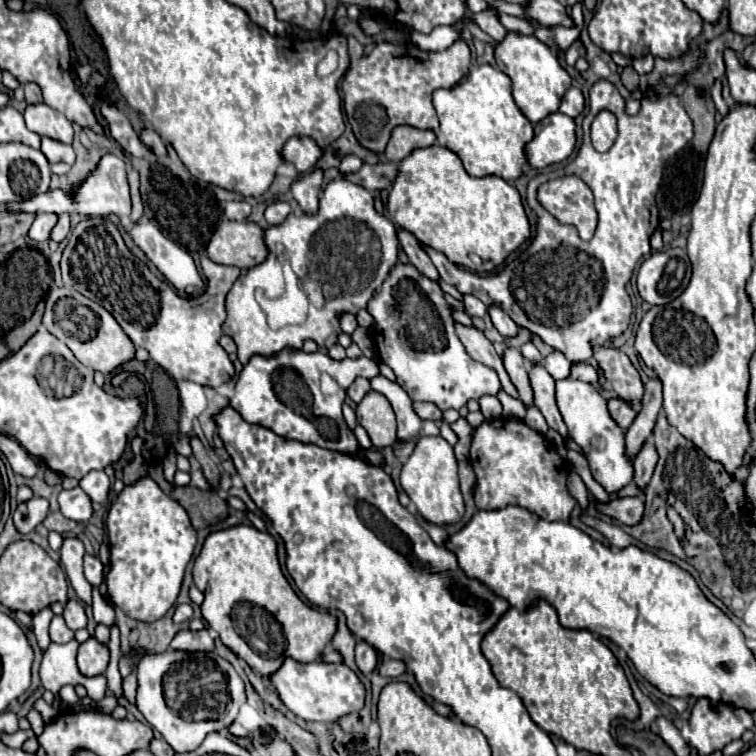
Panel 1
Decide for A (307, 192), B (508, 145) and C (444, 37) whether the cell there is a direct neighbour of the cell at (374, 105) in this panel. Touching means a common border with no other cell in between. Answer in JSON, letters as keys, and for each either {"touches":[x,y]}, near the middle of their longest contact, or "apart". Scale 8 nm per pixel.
{"A":"apart","B":{"touches":[440,88]},"C":{"touches":[436,50]}}

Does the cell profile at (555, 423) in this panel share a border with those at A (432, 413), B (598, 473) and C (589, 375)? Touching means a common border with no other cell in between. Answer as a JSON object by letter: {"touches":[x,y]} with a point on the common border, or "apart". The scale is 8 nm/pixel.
{"A":"apart","B":{"touches":[559,409]},"C":"apart"}

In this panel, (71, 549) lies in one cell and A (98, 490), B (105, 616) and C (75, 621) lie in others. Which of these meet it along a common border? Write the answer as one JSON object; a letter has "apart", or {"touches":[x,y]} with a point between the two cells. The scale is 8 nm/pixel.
{"A":"apart","B":{"touches":[91,595]},"C":{"touches":[80,600]}}

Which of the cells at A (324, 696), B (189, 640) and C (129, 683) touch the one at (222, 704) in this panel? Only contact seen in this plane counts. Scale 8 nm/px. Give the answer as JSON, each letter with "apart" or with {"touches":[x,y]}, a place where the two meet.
{"A":"apart","B":{"touches":[191,651]},"C":{"touches":[136,687]}}

